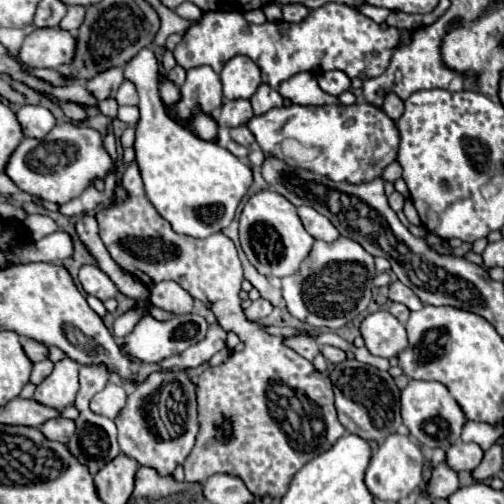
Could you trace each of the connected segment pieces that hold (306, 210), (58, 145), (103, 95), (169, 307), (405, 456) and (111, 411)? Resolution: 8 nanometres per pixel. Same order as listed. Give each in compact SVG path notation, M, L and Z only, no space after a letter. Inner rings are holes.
M299 207L299 217L313 239L321 239L325 243L333 243L335 239L339 239L339 231L333 227L333 223L313 207Z
M63 123L55 125L47 139L23 139L19 147L13 151L5 175L29 195L35 195L53 203L67 203L77 197L83 189L91 185L91 179L105 179L113 161L101 145L101 135L85 125Z
M107 69L103 73L99 73L95 79L87 81L85 89L97 99L97 101L105 101L109 97L115 97L119 85L123 81L123 69Z
M163 281L151 287L151 303L173 315L187 315L193 309L193 297L173 281Z
M393 433L389 435L377 449L377 453L371 457L371 463L365 471L365 485L373 493L373 497L381 501L401 501L409 493L413 493L423 481L423 453L417 443L413 443L409 437Z
M109 381L107 387L103 391L99 391L93 399L91 399L91 411L109 419L115 419L119 415L119 411L125 407L127 403L127 393L119 383Z

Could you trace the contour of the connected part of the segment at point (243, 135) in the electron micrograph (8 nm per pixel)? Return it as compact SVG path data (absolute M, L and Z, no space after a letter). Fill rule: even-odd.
M235 127L235 129L231 131L231 139L233 139L235 143L243 145L243 147L251 147L251 145L255 143L255 137L253 137L253 133L251 133L247 127Z

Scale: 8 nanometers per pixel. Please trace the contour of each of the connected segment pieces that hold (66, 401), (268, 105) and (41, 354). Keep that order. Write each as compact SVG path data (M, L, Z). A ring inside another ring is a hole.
M65 357L55 363L53 373L35 389L35 399L41 405L53 407L57 411L73 405L79 391L79 365Z
M263 83L263 85L257 89L257 93L251 97L251 105L253 105L255 115L263 115L263 113L267 113L269 109L283 107L283 97L281 97L275 89L271 89L269 85Z
M21 337L21 347L25 351L25 355L31 359L31 363L39 363L43 359L47 359L47 347L33 341L33 339L27 339L27 337Z

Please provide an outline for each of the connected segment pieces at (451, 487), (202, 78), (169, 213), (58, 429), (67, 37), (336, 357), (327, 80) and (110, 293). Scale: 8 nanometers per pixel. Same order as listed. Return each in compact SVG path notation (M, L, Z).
M439 463L431 471L431 479L427 479L427 495L437 499L437 497L447 497L451 495L451 491L457 491L457 489L459 489L457 473L451 471L445 463Z
M207 65L189 69L187 81L181 87L181 99L175 105L177 121L189 125L195 109L201 109L203 113L211 115L221 105L223 105L223 95L221 95L219 75Z
M143 49L135 59L131 59L125 65L125 77L129 81L133 81L139 91L137 107L139 107L141 117L135 125L135 143L133 143L135 163L139 167L139 173L141 173L141 179L145 185L145 195L153 203L153 207L161 219L167 219L171 229L177 233L183 233L189 237L209 237L213 233L219 233L233 221L237 205L239 205L241 197L245 195L247 187L251 185L253 175L251 175L251 169L247 163L243 163L241 159L231 155L221 145L199 139L197 135L193 135L189 129L179 125L165 113L165 105L157 93L157 87L159 87L157 69L159 69L159 65L157 65L157 59L151 49Z
M49 419L47 423L43 423L43 427L39 427L43 431L43 435L51 441L59 441L59 443L67 443L69 437L75 433L75 423L69 419Z
M59 27L29 33L17 51L19 61L35 69L61 69L63 65L71 63L73 55L75 37Z
M323 345L323 347L321 347L321 353L323 353L323 357L325 357L329 363L333 363L333 365L343 363L343 359L347 359L343 349L337 349L337 347L331 347L331 345Z
M327 71L319 75L319 87L329 95L341 95L351 87L351 81L343 71Z
M83 265L79 271L79 281L87 295L93 295L101 301L117 297L117 287L97 265Z

